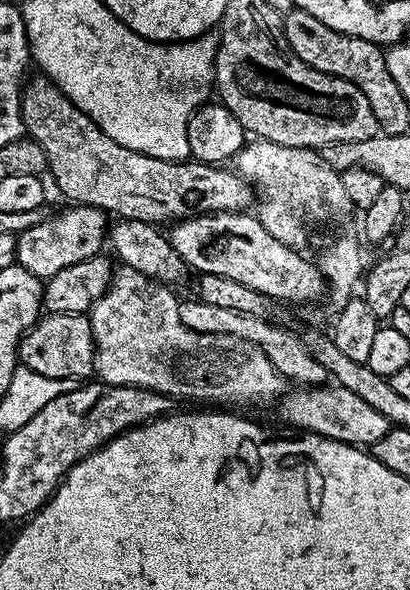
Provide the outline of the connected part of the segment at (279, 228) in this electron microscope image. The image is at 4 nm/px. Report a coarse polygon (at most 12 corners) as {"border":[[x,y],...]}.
{"border":[[244,142],[233,158],[277,241],[306,248],[352,214],[310,147]]}

